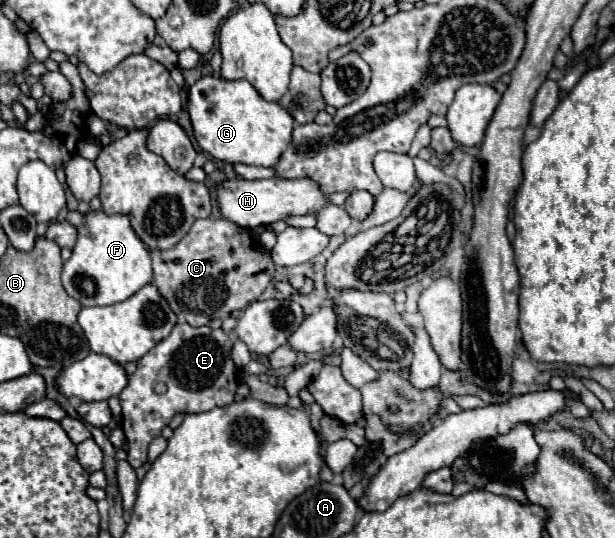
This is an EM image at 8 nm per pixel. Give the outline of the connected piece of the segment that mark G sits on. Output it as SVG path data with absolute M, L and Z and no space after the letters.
M202 77L188 89L188 113L200 149L226 163L274 167L292 139L294 119L278 103L264 101L244 79L224 81Z

